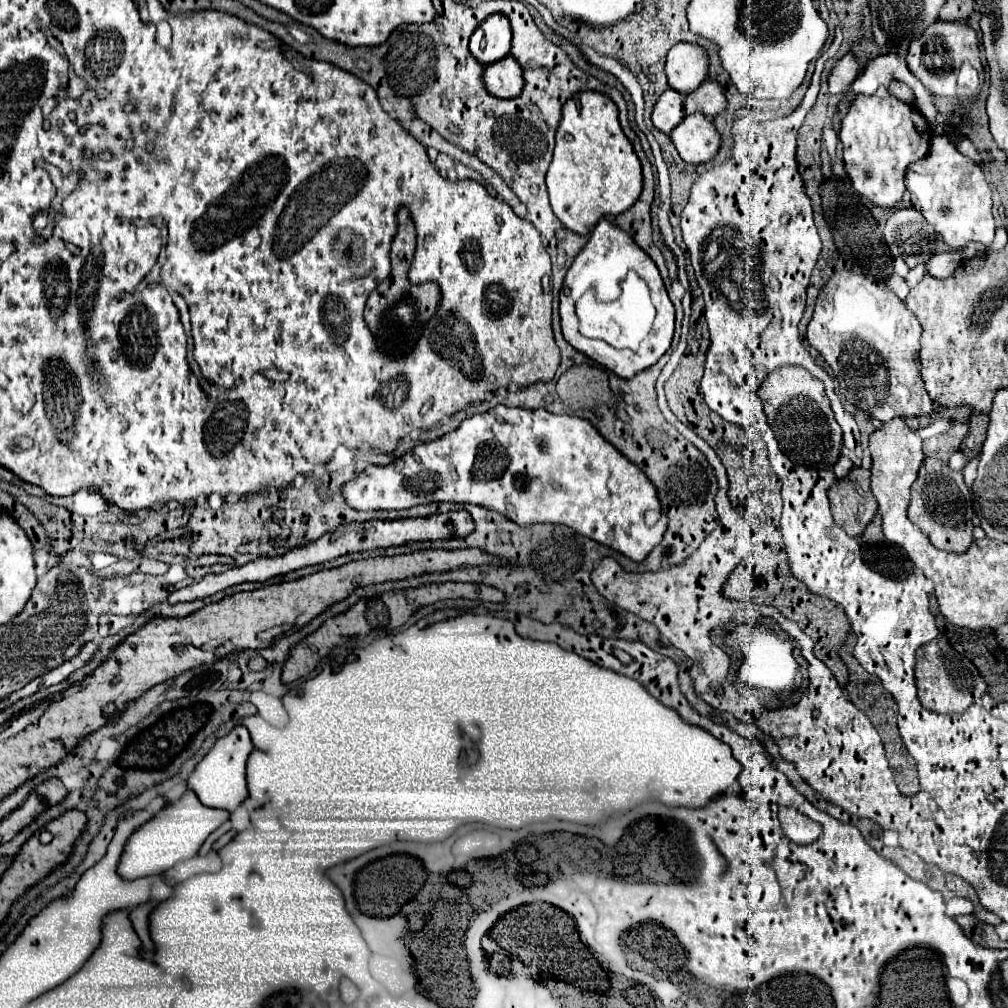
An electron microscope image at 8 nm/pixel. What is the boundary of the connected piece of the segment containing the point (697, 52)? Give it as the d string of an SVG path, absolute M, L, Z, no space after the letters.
M695 42L675 44L667 54L665 74L673 90L681 94L689 94L697 90L697 86L709 74L707 50Z

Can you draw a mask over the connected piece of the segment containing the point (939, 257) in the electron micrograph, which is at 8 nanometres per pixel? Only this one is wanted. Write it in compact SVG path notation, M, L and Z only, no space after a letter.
M957 250L934 254L925 263L925 269L928 274L935 276L935 278L947 278L953 274L961 261L961 254Z

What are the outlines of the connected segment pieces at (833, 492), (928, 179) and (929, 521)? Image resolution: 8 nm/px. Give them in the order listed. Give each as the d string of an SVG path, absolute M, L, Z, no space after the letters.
M853 468L829 490L829 502L835 522L849 536L861 536L877 514L877 500L869 490L869 476L869 470Z
M933 138L927 156L907 168L907 190L911 192L913 208L943 236L943 240L961 250L969 240L991 246L995 238L995 222L991 214L991 188L979 164L963 156L947 138Z
M927 458L919 468L919 478L911 486L909 520L929 536L931 544L947 552L963 552L973 542L973 502L963 482L963 474L951 472L937 458Z

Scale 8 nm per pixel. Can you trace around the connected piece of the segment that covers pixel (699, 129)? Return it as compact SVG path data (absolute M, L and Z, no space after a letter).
M701 112L685 116L669 136L687 164L705 164L721 148L721 136L713 120Z

